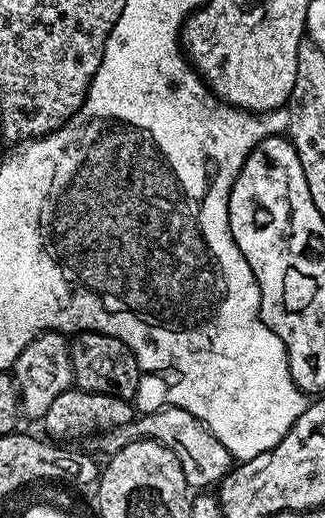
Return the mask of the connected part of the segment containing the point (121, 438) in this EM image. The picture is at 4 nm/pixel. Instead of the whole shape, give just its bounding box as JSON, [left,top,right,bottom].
[99,407,235,491]

